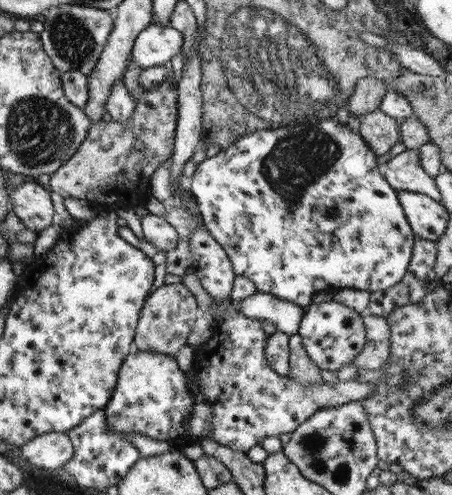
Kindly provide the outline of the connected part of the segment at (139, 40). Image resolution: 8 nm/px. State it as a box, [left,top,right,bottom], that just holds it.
[127,23,182,69]

